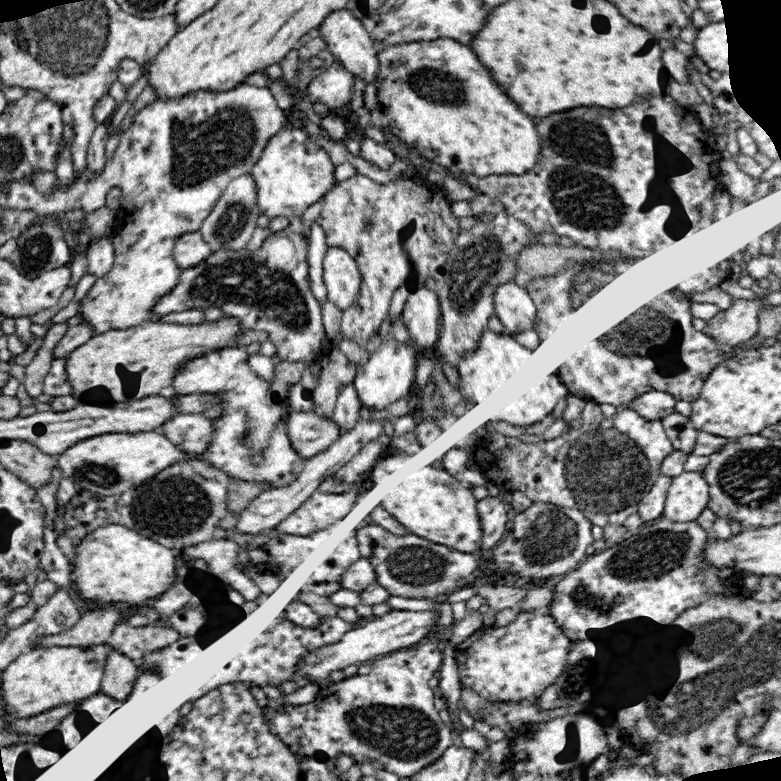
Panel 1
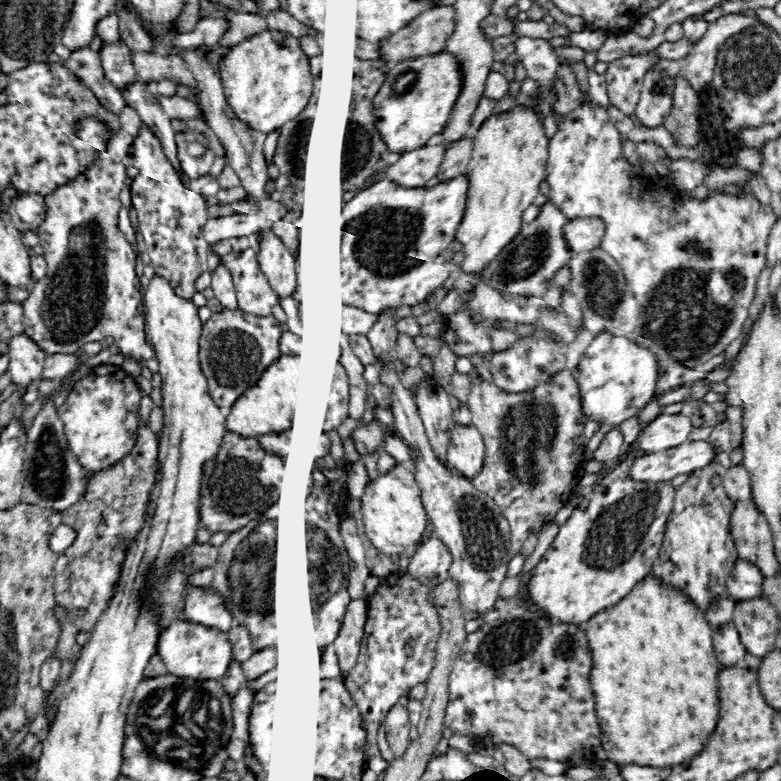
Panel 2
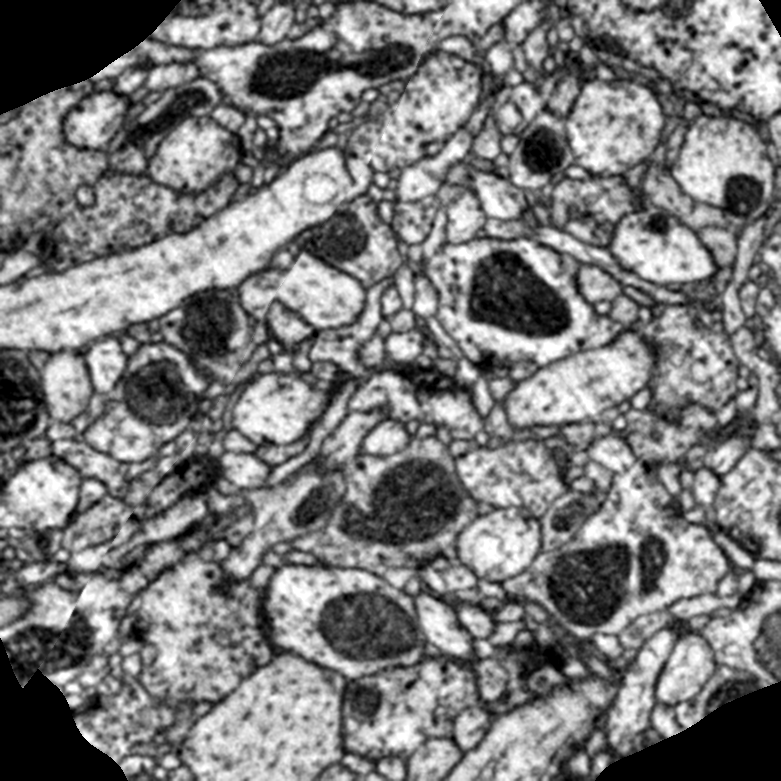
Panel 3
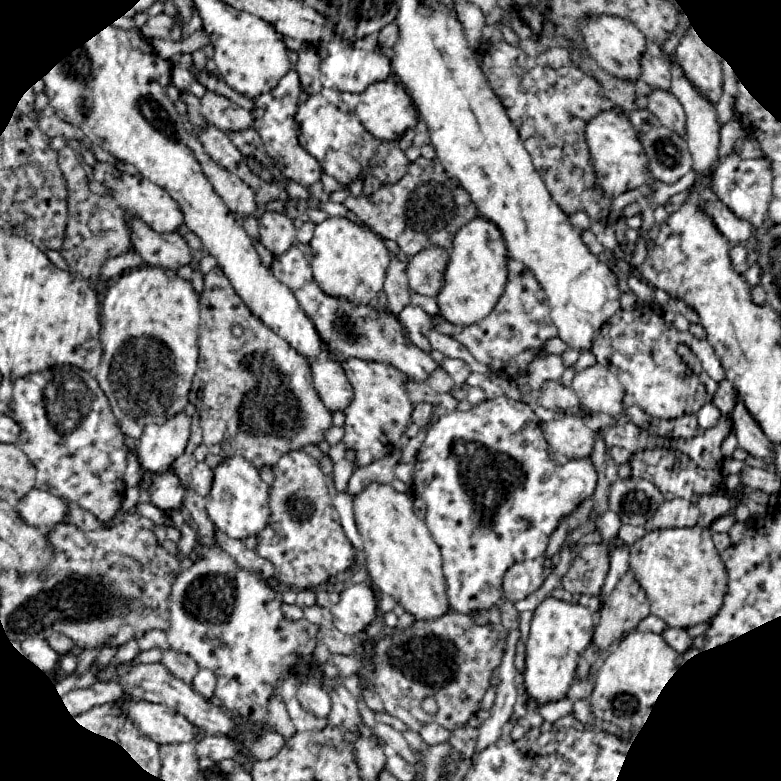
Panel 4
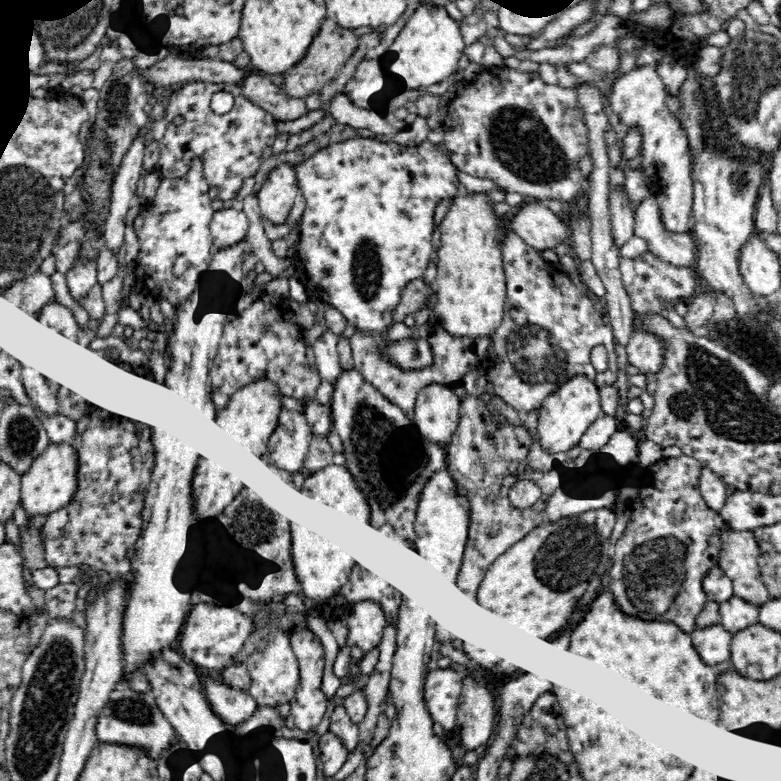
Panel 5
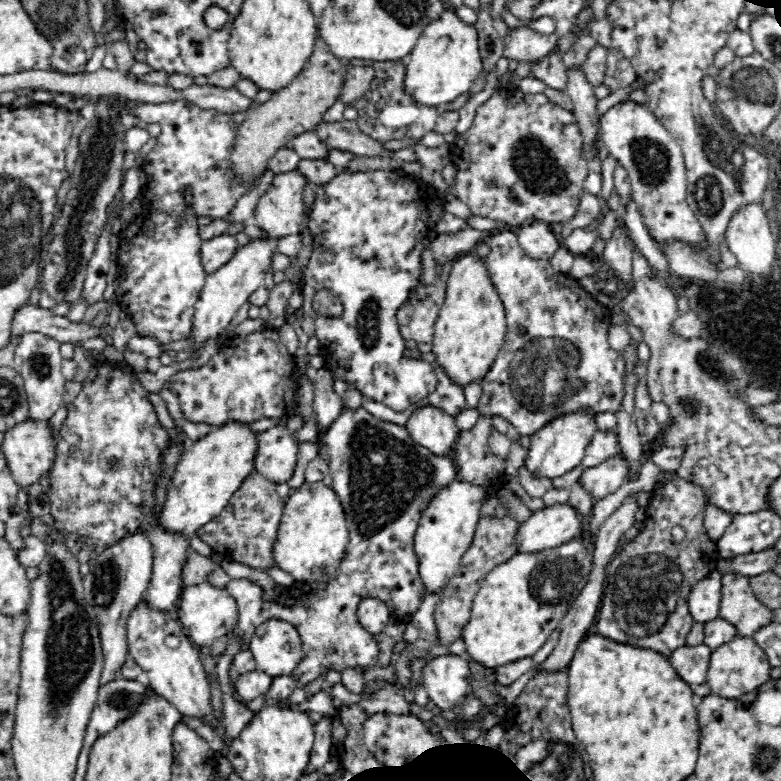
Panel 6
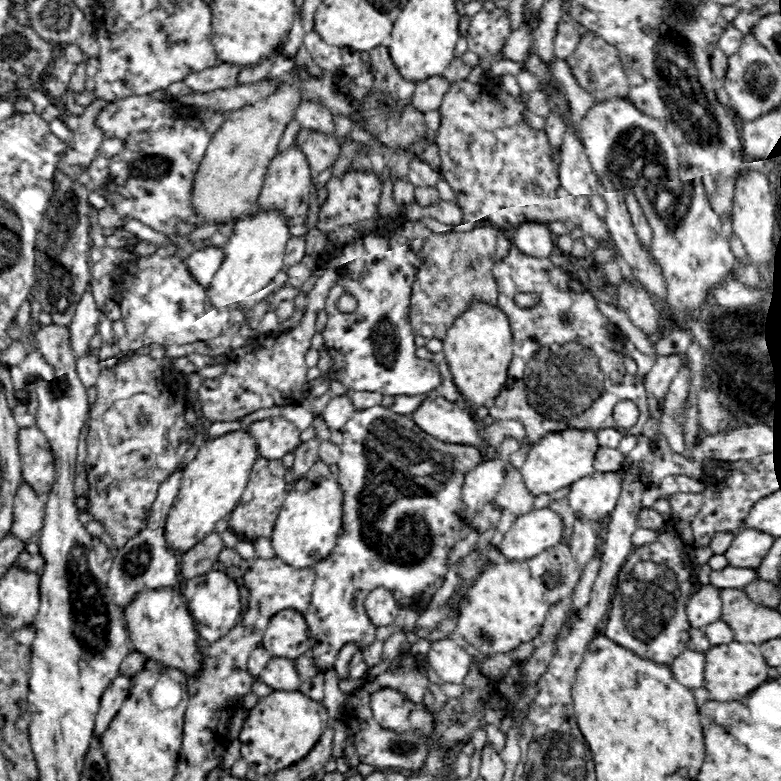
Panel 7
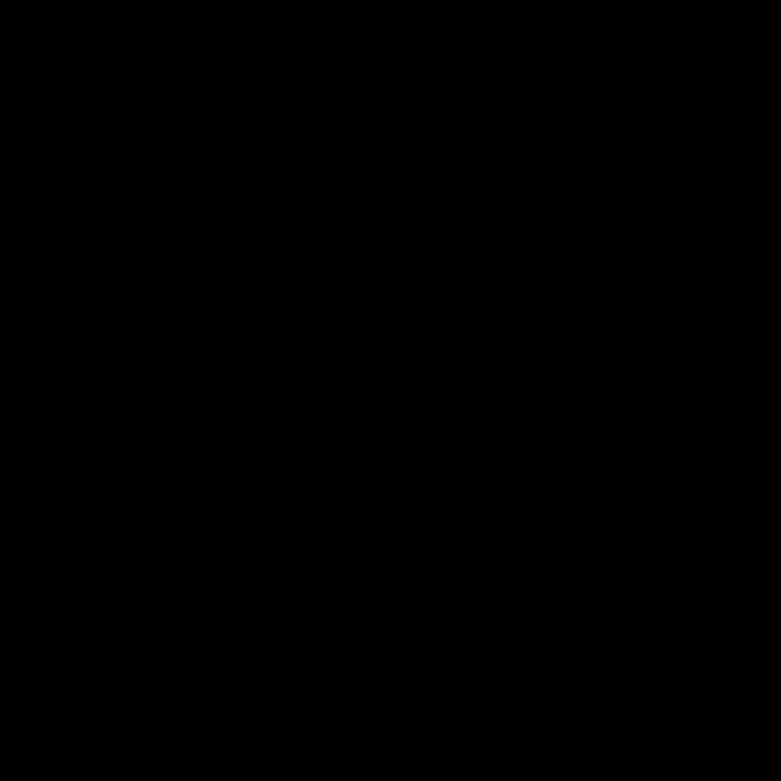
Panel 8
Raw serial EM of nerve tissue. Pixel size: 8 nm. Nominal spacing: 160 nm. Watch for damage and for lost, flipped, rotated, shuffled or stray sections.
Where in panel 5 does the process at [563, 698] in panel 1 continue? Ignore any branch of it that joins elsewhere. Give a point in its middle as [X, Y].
[23, 438]

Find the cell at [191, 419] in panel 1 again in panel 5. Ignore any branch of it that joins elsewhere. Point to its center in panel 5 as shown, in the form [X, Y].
[344, 112]

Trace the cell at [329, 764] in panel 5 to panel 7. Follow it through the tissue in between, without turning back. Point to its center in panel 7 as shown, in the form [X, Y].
[314, 764]

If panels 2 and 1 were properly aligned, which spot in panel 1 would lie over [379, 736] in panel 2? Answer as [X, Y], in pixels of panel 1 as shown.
[743, 347]

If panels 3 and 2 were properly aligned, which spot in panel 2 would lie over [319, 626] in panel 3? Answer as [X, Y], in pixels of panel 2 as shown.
[579, 591]

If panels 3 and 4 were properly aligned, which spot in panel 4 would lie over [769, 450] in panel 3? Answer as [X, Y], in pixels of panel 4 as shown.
[374, 769]

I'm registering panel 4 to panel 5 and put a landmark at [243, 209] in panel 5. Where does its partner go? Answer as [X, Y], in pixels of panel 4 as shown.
[603, 414]

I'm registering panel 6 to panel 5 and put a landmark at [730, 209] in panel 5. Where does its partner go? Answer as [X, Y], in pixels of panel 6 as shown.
[728, 201]

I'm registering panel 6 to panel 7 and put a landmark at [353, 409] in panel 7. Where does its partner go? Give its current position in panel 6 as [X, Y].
[338, 420]

